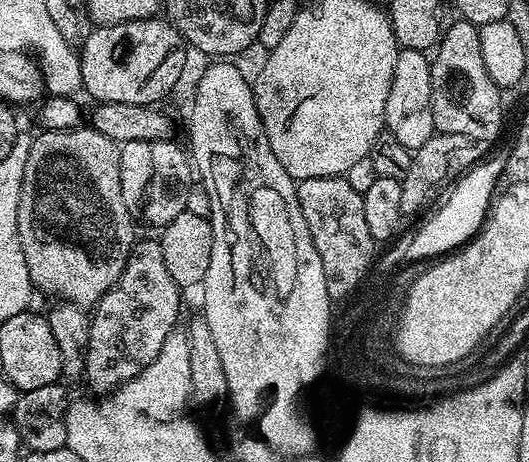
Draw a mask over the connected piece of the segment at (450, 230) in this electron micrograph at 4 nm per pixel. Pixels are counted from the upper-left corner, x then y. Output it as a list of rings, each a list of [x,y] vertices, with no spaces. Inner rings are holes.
[[[496,155],[490,157],[491,159],[468,168],[469,171],[452,184],[451,193],[439,209],[418,229],[416,234],[410,236],[406,260],[412,262],[427,259],[426,261],[429,261],[450,254],[462,247],[464,243],[470,242],[482,230],[503,164],[501,157]]]

